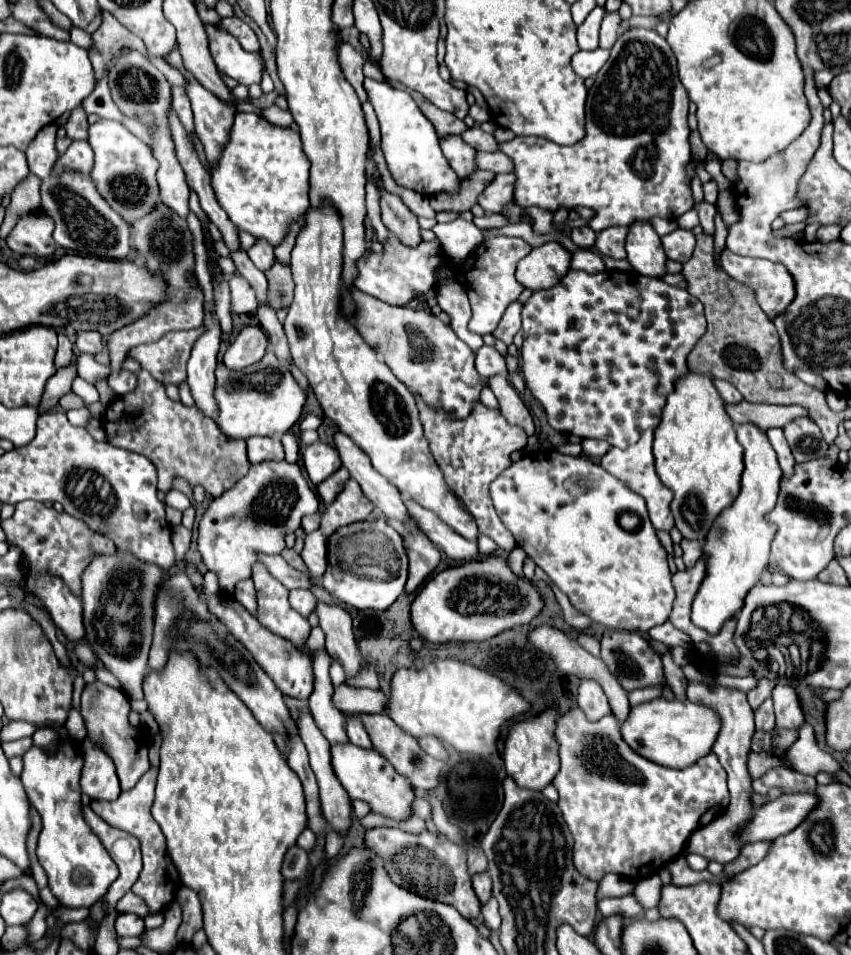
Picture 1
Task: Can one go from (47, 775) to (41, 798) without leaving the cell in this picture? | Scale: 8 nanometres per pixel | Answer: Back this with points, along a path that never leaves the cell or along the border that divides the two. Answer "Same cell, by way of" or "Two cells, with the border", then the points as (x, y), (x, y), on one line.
Same cell, by way of (48, 788)

